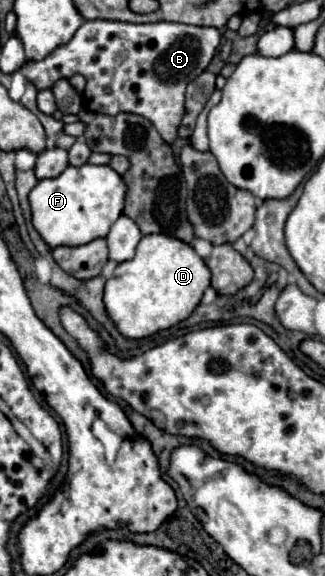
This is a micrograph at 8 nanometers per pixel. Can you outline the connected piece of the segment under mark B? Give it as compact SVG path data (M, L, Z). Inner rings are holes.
M86 20L74 38L58 46L44 60L28 60L20 70L38 86L52 88L58 78L82 74L86 78L84 100L90 112L118 114L132 112L148 118L162 138L170 144L184 114L184 90L200 76L218 51L220 32L206 26L154 22L132 24L116 20Z

